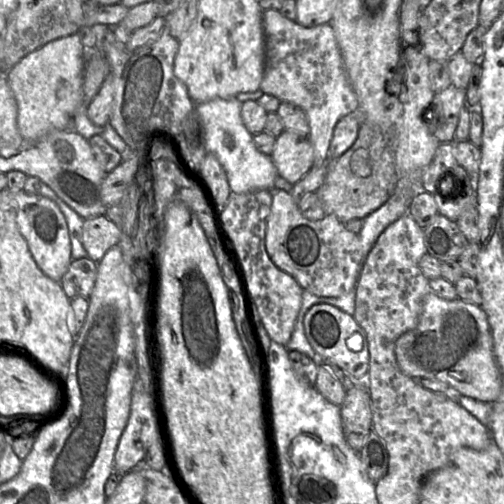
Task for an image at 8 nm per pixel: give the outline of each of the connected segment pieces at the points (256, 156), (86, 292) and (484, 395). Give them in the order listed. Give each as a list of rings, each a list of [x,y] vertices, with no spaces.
[[[236,97],[194,103],[194,111],[205,128],[206,153],[214,154],[222,165],[233,194],[273,190],[278,176],[277,169],[270,155],[263,154],[256,148],[254,135],[246,129],[242,120],[242,104]]]
[[[88,256],[72,260],[60,285],[69,299],[81,296],[89,298],[97,279],[97,265]]]
[[[429,292],[422,301],[417,326],[402,334],[395,343],[395,355],[401,370],[414,379],[435,378],[447,383],[461,395],[492,403],[501,394],[503,377],[494,353],[494,342],[488,318],[481,306],[460,298],[446,300]]]

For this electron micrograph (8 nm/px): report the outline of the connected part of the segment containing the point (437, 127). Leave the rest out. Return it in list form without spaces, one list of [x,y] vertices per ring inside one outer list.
[[[452,84],[434,95],[424,112],[424,122],[441,143],[455,141],[459,115],[465,106],[466,90]]]

